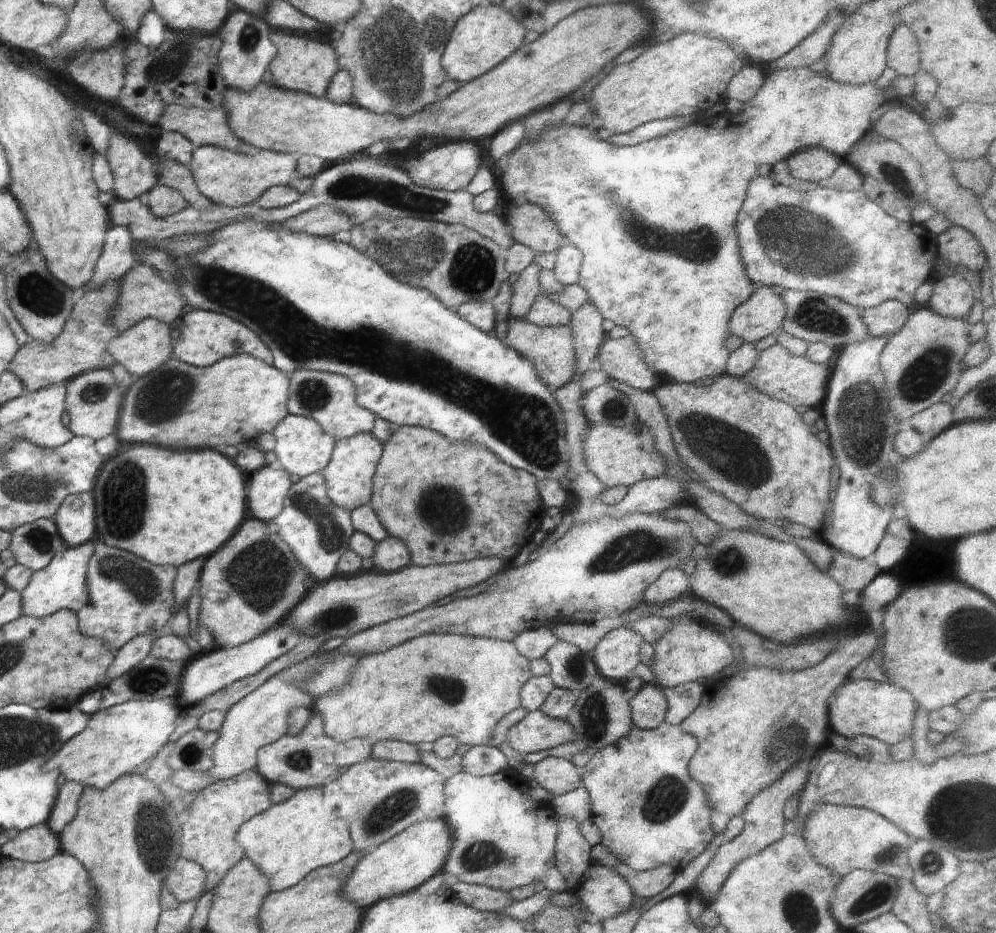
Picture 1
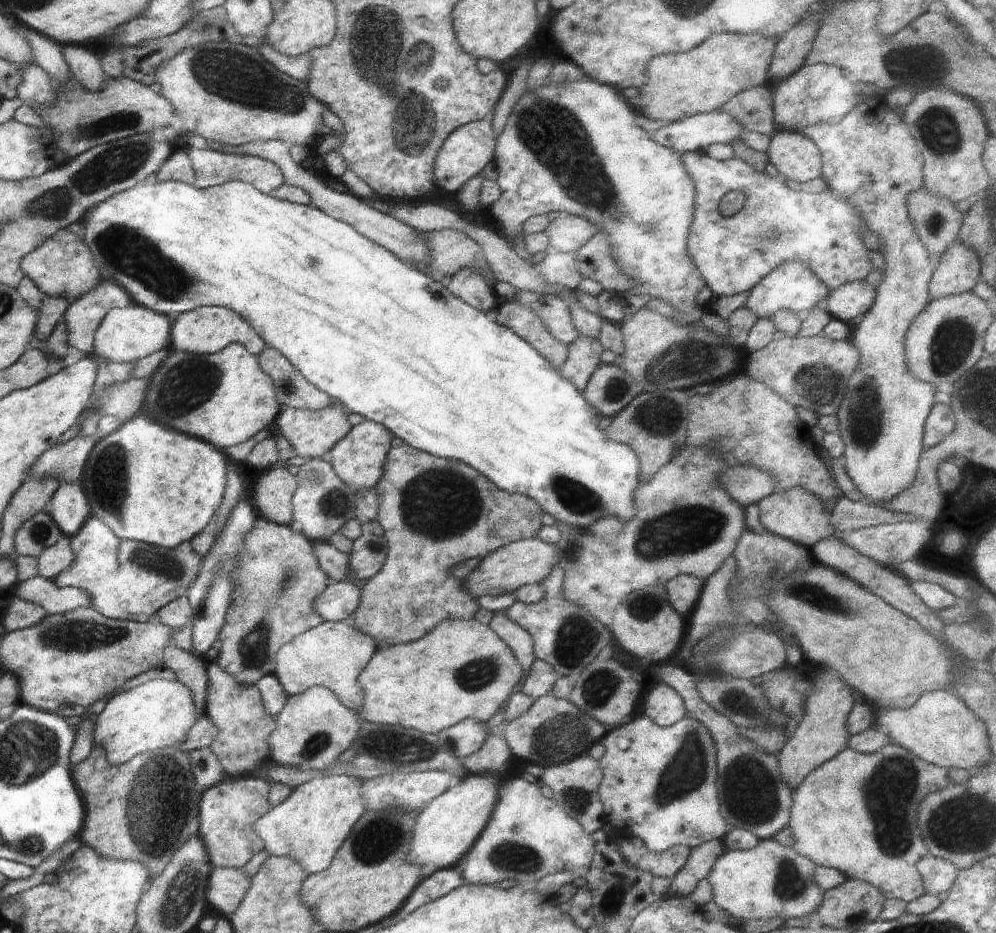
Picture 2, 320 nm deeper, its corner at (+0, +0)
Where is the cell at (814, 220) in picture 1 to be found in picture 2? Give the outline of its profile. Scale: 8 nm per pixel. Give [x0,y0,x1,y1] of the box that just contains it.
[680,151,874,297]

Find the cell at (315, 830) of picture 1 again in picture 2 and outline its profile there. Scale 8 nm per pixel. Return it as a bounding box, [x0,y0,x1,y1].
[254,776,364,874]

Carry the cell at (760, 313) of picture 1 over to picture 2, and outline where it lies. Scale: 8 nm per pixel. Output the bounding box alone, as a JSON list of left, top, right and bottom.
[745,261,829,318]

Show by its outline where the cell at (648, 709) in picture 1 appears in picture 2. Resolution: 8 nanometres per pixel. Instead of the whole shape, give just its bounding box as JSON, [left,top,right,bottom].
[644,682,688,727]

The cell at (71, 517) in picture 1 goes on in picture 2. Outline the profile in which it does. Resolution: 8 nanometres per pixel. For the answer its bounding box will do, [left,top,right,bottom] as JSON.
[48,481,91,536]

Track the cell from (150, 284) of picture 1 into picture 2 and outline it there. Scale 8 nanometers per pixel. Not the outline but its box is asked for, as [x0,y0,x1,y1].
[63,282,130,355]

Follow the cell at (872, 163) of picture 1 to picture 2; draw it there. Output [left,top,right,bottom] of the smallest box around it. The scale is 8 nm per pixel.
[909,186,964,261]

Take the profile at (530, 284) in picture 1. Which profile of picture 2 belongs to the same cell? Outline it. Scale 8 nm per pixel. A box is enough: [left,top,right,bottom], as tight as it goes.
[539,250,583,289]

